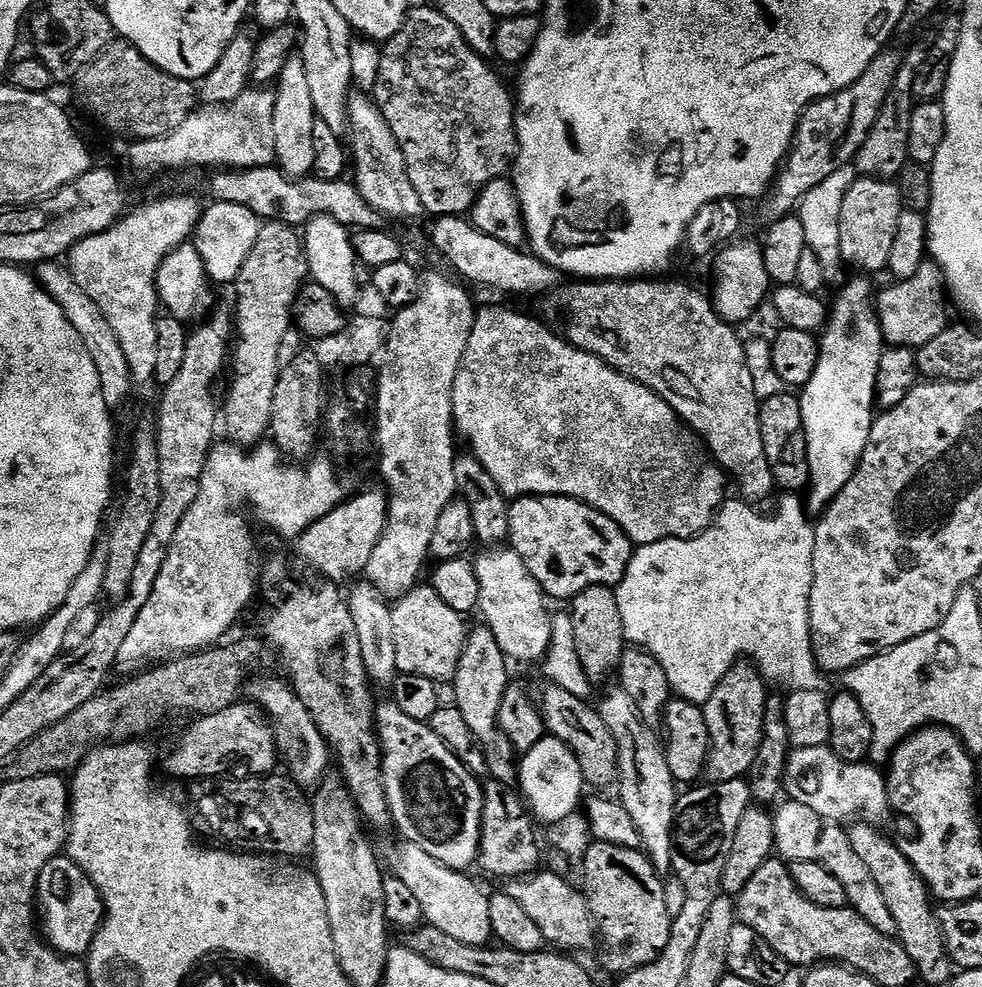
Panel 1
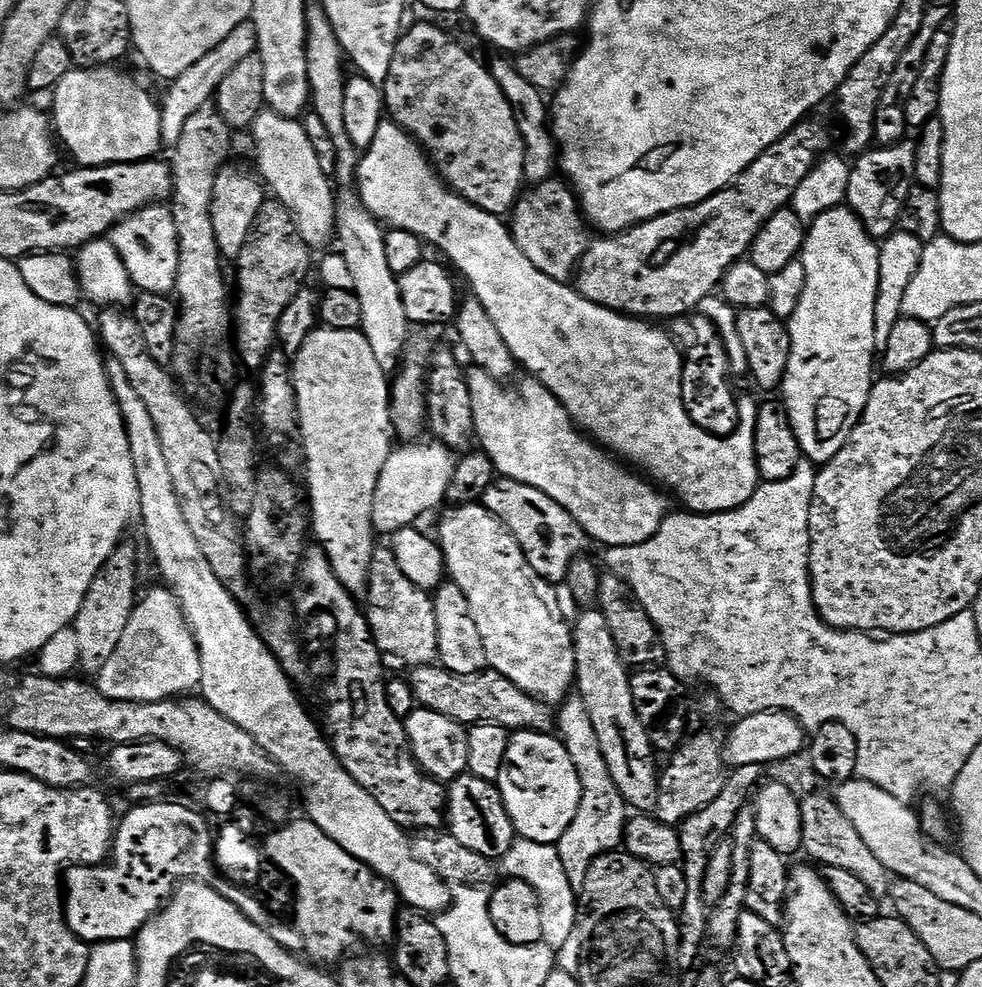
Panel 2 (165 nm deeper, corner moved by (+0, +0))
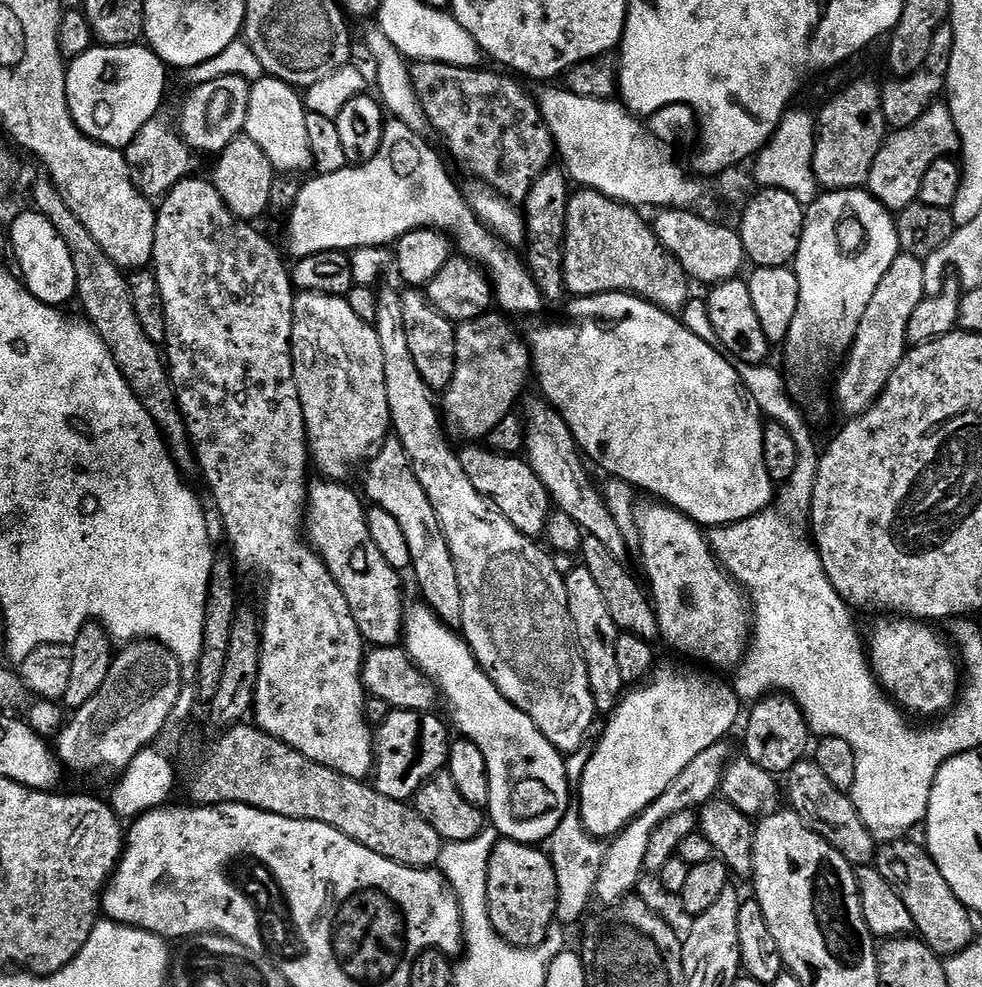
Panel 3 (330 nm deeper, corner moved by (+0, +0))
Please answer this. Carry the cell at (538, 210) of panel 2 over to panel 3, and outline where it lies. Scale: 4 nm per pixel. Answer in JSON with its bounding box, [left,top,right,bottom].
[564,189,689,313]

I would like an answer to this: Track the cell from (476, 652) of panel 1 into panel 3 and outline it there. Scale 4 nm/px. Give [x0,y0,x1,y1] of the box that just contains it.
[363,438,462,625]

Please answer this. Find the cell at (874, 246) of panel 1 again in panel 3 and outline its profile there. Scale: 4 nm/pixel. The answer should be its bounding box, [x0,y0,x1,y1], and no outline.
[867,103,960,214]

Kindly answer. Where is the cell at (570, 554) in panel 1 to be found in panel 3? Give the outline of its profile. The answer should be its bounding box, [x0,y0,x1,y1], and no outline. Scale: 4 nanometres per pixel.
[458,446,554,538]

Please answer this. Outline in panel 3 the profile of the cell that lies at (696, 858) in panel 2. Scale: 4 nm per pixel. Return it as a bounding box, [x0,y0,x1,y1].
[743,694,810,774]

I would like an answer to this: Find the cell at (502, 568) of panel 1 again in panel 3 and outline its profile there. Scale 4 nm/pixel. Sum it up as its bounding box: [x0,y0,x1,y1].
[375,288,598,754]

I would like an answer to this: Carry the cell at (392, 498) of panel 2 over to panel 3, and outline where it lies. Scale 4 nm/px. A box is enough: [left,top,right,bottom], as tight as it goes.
[442,314,532,441]

